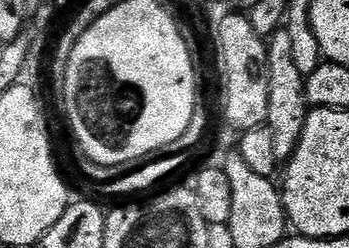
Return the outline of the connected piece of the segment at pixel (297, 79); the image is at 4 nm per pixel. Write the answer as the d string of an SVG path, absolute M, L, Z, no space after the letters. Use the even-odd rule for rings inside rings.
M283 28L274 33L266 47L268 52L268 120L274 137L274 151L279 163L285 164L296 152L300 138L304 136L304 126L312 109L306 101L306 80L296 68L296 60L292 53L292 36L289 29Z

